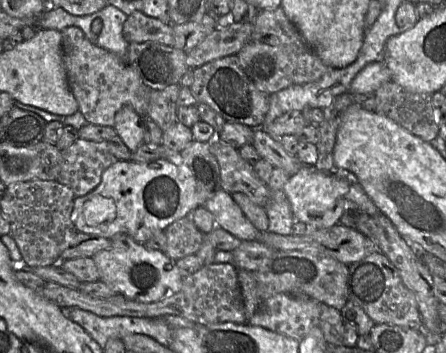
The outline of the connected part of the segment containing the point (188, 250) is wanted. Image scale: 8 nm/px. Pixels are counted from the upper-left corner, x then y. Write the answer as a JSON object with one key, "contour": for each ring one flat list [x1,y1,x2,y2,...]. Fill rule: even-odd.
{"contour":[[191,215,174,221,164,232,167,239,165,253,174,261,196,254,205,237,195,226]]}

